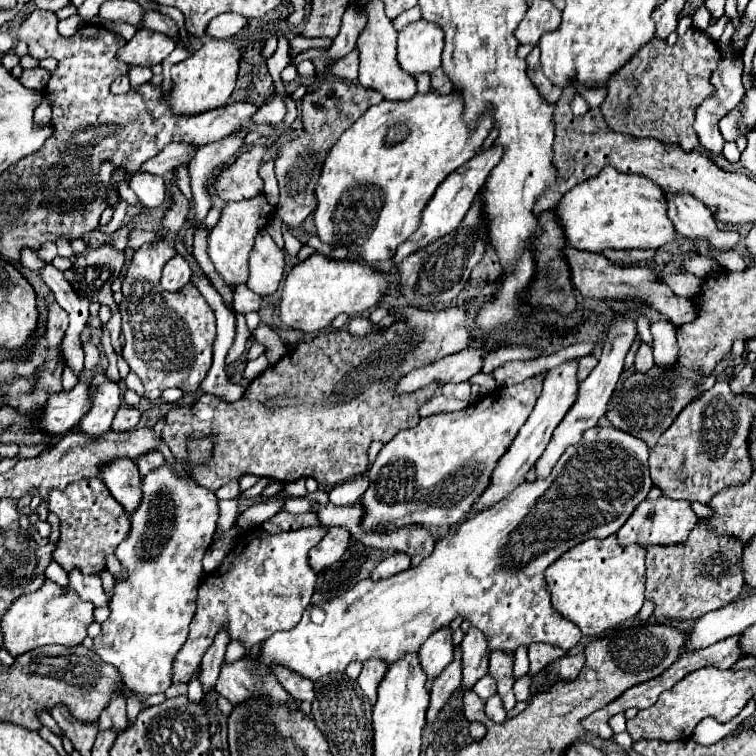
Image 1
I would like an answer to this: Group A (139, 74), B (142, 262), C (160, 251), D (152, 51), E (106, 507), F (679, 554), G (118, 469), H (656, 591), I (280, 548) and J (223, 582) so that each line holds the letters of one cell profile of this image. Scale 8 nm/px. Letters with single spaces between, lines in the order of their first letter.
A
B C
D
E
F H
G
I J

